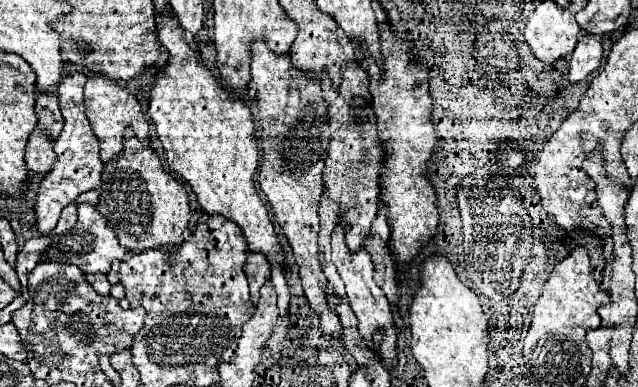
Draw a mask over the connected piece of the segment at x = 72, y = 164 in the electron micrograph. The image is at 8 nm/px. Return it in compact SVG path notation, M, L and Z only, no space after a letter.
M71 72L61 80L61 84L57 88L59 108L65 118L65 126L55 142L55 152L57 152L59 160L57 160L55 168L43 178L43 182L39 184L39 190L37 190L35 220L37 220L37 230L43 236L53 232L53 226L57 224L57 218L65 206L73 204L79 194L101 186L101 164L103 162L99 158L99 144L91 132L91 126L85 116L85 106L83 106L85 80L87 80L87 76L83 72Z

